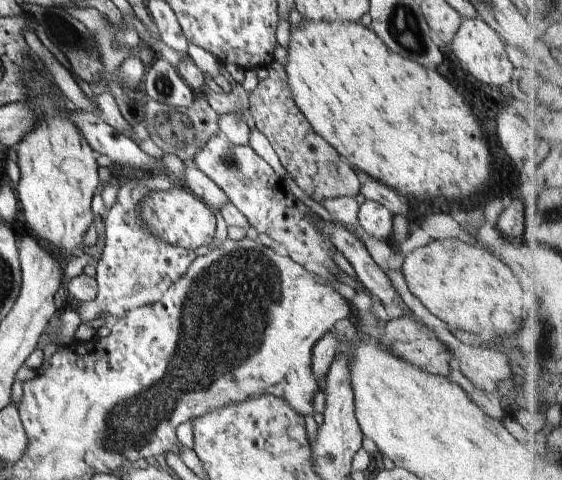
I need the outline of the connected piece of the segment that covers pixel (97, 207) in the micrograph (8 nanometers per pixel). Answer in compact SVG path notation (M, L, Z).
M130 178L117 189L115 204L109 210L104 209L101 193L96 191L94 194L92 213L97 217L103 215L106 239L101 258L95 266L97 296L79 306L78 313L82 322L99 318L102 312L120 319L130 310L159 303L169 286L177 282L197 258L193 249L170 245L154 235L145 221L142 221L140 204L151 192L147 186L135 184L133 178Z

